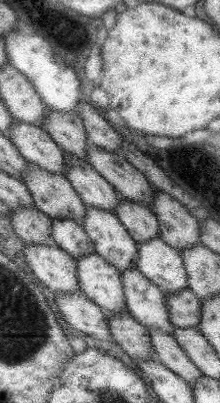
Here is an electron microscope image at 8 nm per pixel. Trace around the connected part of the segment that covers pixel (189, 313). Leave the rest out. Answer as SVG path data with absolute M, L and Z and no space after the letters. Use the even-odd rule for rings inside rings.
M180 289L180 291L166 294L165 304L168 321L175 327L194 328L200 319L200 301L192 291Z

